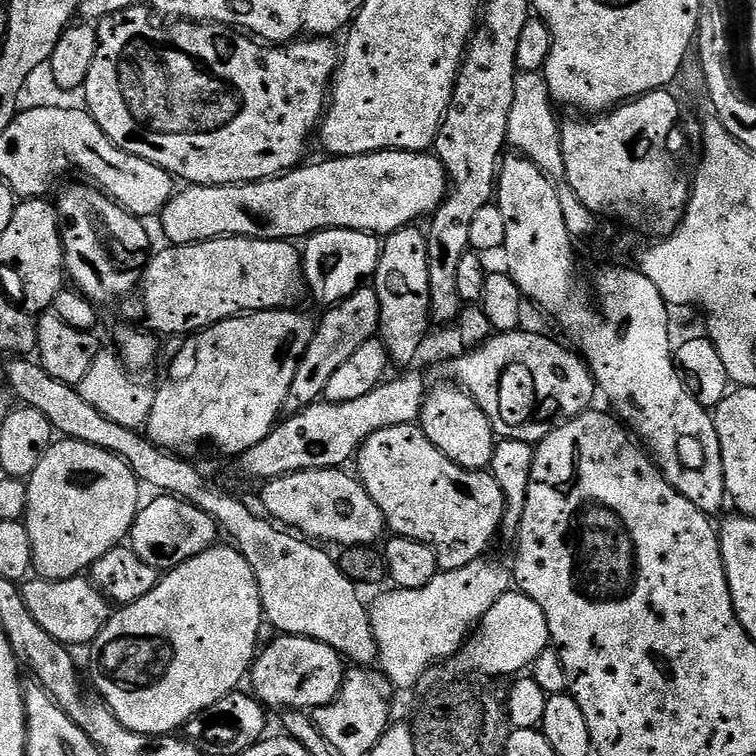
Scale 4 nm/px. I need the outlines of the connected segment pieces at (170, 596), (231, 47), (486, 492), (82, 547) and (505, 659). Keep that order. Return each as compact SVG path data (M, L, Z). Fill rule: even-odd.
M210 547L202 554L182 562L176 568L165 571L157 579L154 590L150 594L146 594L146 598L138 598L138 602L121 607L119 609L120 616L119 612L109 616L108 621L104 624L104 631L96 635L94 647L91 651L93 650L92 676L96 679L97 690L101 692L97 693L107 704L109 710L112 711L114 718L118 718L122 722L122 726L135 728L138 734L143 736L167 736L170 730L183 729L185 723L192 717L193 712L206 710L206 706L214 703L218 696L225 696L233 690L239 689L241 687L240 679L243 676L245 679L249 675L250 666L256 663L258 655L256 631L259 630L260 624L265 623L262 598L256 593L258 582L254 578L254 570L250 570L250 562L246 562L246 558L236 547L220 547Z
M127 8L116 12L113 16L105 16L95 25L98 38L98 50L94 54L94 66L90 66L90 74L86 74L87 112L95 118L98 126L126 154L134 154L138 158L146 158L146 162L154 162L154 166L162 166L174 178L180 176L189 185L207 184L249 184L252 180L265 180L271 176L279 176L282 172L291 172L301 167L304 155L308 152L308 139L313 139L324 118L326 105L330 99L332 81L338 67L338 48L328 38L301 38L283 46L269 46L251 35L245 34L227 24L197 24L195 22L168 22L165 28L155 24L153 13L147 8Z
M416 424L370 434L356 453L355 464L360 483L382 510L387 531L430 546L441 572L481 559L501 531L504 495L491 471L458 466Z
M60 438L51 444L46 454L42 454L38 470L27 477L26 483L28 501L23 522L26 530L30 530L30 546L34 546L32 566L35 575L41 580L65 580L87 573L92 564L102 558L102 554L123 545L129 539L136 513L142 507L142 485L128 463L110 454L110 450L102 450L77 440Z
M510 590L486 612L472 636L457 653L454 663L464 674L486 678L505 678L508 674L516 676L529 669L538 654L550 643L549 624L538 602L519 590Z

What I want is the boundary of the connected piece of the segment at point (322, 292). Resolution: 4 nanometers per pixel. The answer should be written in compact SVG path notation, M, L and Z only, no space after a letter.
M328 228L325 231L314 232L305 239L304 244L306 246L303 246L301 255L302 276L313 298L322 305L322 308L339 304L363 285L364 278L369 279L375 275L382 247L381 239L375 233L346 230L345 228Z

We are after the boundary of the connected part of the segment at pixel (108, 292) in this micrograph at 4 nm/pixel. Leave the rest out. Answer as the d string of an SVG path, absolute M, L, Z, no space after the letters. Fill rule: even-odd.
M87 186L88 188L64 188L60 192L60 197L54 200L54 207L58 213L59 219L62 221L62 235L64 237L64 266L66 269L66 276L69 281L72 280L77 289L84 296L88 297L97 305L112 304L115 300L120 300L123 296L128 296L137 291L138 285L142 279L142 273L150 259L150 251L148 252L148 232L144 229L145 221L139 216L131 216L121 204L117 204L115 200L110 199L104 192L100 191L95 186Z

